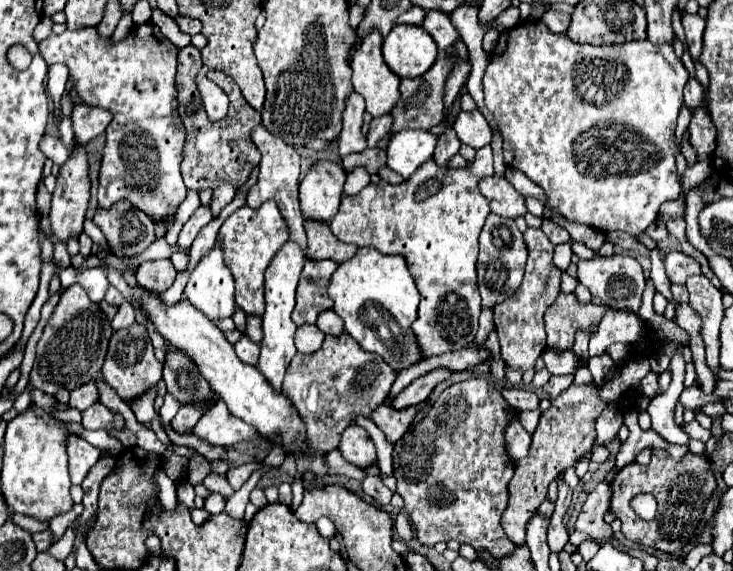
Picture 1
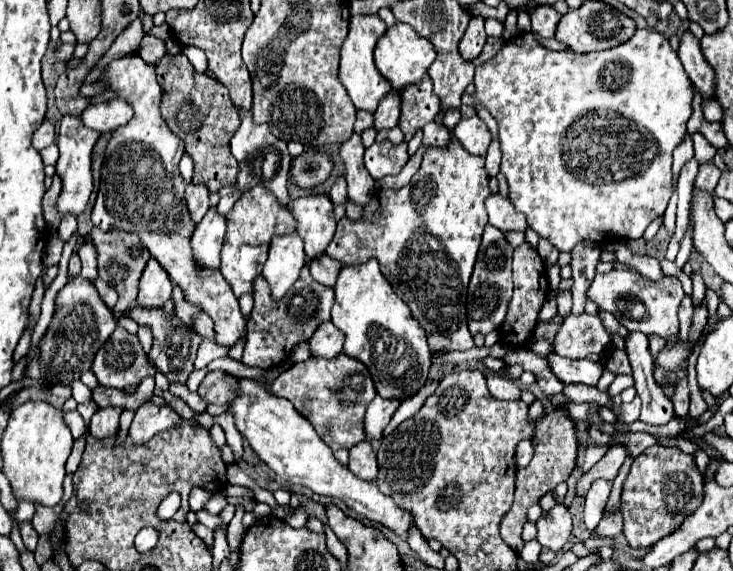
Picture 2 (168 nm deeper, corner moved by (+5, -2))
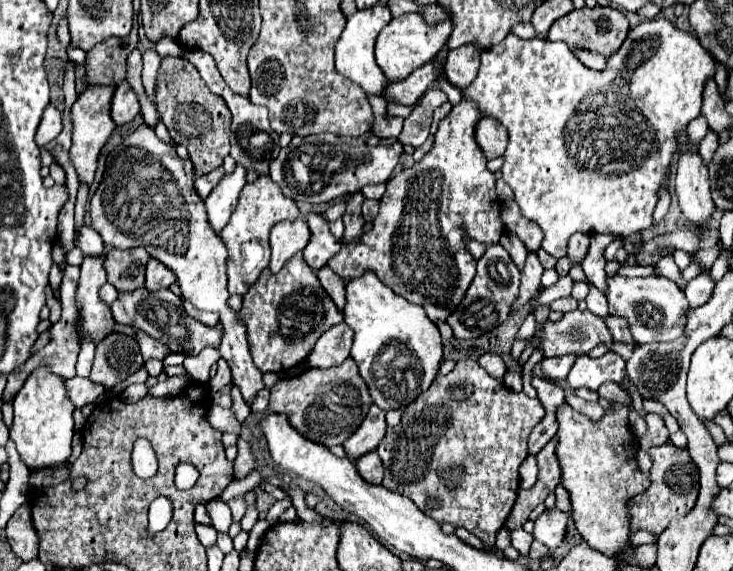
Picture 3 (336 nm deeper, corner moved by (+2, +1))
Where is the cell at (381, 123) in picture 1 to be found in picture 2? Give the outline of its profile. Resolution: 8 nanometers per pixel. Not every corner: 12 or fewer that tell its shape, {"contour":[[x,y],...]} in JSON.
{"contour":[[391,90],[375,110],[375,128],[399,122],[399,90]]}

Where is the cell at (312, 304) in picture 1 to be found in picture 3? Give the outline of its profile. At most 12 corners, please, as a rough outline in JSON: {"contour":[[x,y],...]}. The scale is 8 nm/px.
{"contour":[[302,253],[244,295],[254,365],[302,363],[342,313]]}

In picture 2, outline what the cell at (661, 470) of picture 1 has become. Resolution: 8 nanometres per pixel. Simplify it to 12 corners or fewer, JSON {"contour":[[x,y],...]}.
{"contour":[[659,444],[623,484],[623,534],[651,548],[703,502],[691,454]]}

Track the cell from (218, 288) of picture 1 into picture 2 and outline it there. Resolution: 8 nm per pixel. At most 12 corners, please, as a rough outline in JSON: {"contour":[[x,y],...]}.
{"contour":[[207,210],[191,238],[195,260],[219,268],[225,216]]}

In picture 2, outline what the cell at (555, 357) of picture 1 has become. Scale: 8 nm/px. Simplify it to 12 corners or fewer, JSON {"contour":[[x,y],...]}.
{"contour":[[549,354],[549,366],[563,384],[597,386],[603,366]]}

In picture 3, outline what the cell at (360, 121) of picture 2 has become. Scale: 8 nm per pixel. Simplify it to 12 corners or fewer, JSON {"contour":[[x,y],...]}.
{"contour":[[368,97],[374,123],[372,135],[398,137],[402,117],[388,117],[384,97]]}

